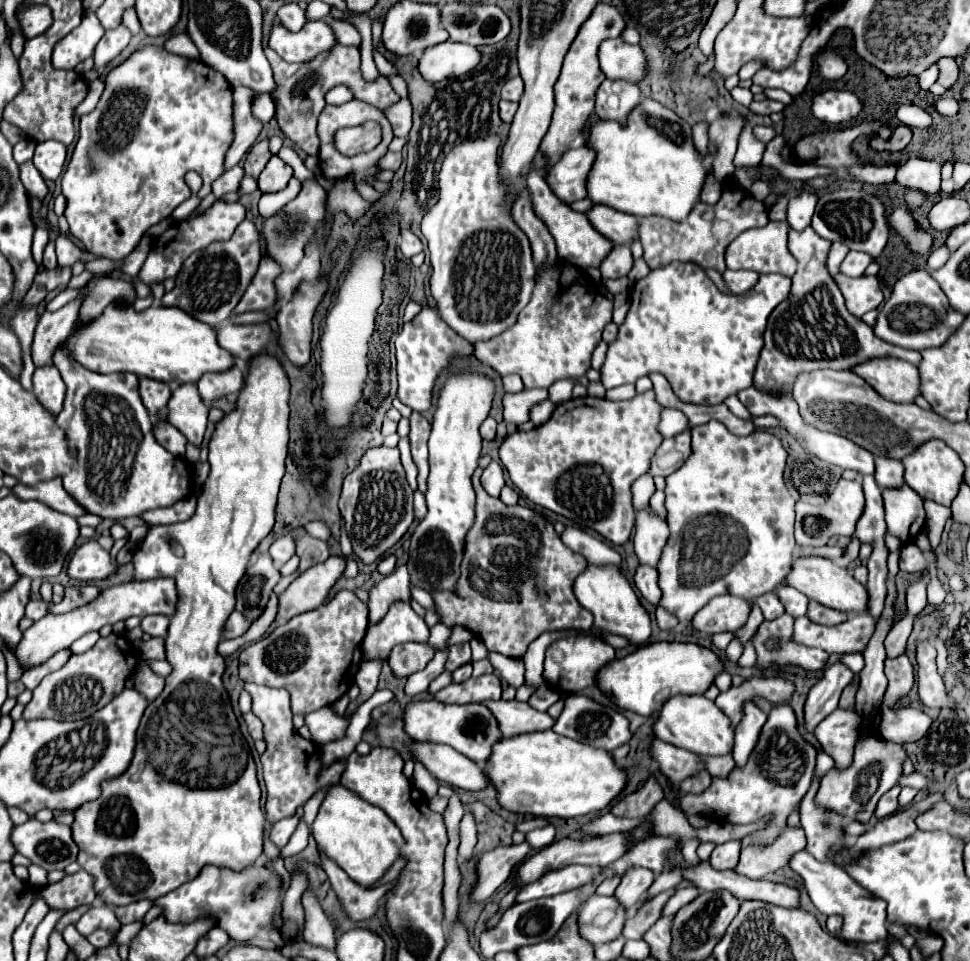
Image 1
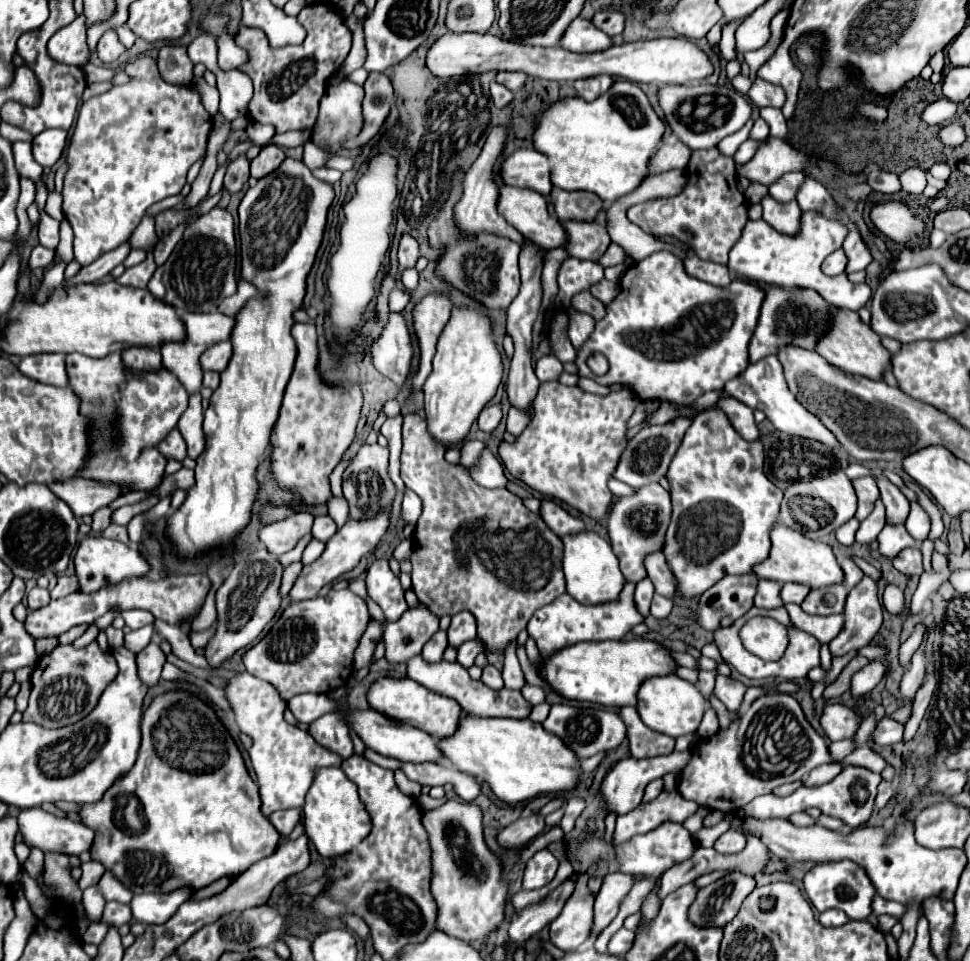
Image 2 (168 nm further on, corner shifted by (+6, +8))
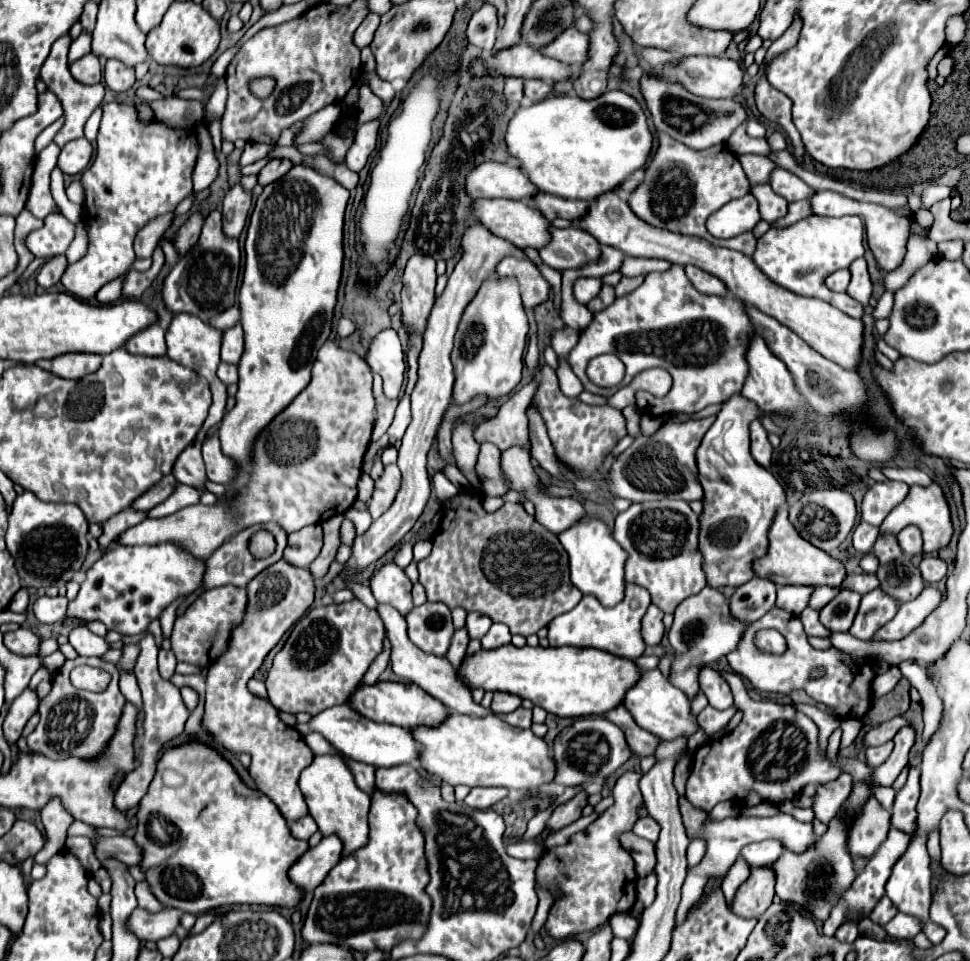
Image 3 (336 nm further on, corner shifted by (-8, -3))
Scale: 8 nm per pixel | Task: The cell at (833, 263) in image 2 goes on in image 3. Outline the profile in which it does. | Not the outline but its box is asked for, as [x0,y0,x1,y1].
[826,268,850,292]

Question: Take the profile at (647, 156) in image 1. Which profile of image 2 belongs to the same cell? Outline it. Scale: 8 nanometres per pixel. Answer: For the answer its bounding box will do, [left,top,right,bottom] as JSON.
[532,81,666,203]

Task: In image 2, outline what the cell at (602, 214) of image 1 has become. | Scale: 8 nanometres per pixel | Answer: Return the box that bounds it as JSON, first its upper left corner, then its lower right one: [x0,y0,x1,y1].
[550,187,604,221]

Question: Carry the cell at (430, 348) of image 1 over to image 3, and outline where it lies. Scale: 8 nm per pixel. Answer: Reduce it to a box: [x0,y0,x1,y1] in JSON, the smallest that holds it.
[366,328,406,398]

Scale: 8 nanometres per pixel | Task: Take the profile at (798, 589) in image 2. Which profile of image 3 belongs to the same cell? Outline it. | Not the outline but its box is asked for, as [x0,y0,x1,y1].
[808,586,838,610]

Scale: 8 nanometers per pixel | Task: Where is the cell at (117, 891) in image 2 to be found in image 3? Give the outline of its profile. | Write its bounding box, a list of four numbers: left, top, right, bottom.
[136,882,162,912]

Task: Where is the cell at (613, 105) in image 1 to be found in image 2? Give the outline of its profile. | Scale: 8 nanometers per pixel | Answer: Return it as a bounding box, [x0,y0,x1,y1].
[574,75,614,101]

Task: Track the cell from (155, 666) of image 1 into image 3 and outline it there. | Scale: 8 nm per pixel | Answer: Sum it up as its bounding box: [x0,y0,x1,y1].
[182,686,200,710]

